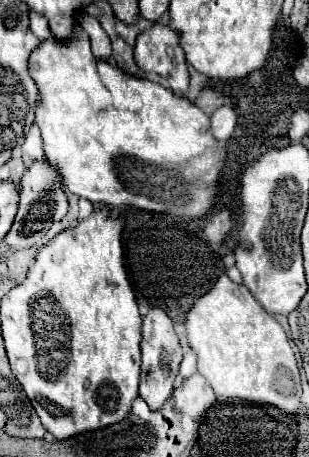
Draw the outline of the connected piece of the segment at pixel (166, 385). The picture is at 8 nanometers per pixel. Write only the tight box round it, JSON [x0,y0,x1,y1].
[139,307,183,411]

